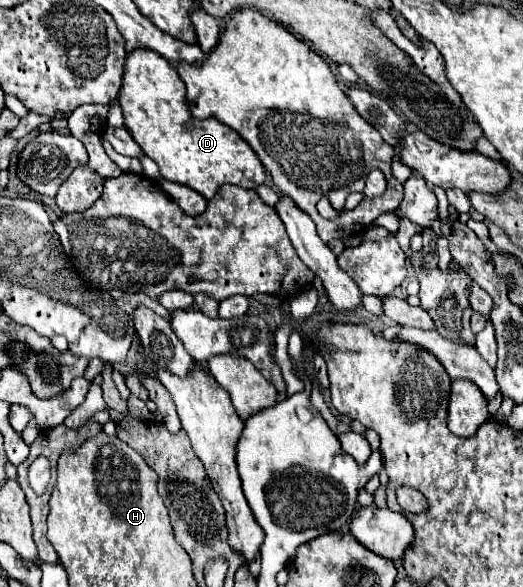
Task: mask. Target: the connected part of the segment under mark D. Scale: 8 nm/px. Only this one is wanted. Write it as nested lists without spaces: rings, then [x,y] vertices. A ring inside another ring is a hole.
[[[134,49],[128,55],[118,103],[124,113],[124,127],[144,153],[156,161],[164,179],[188,185],[206,199],[212,199],[226,183],[242,189],[256,189],[264,183],[264,165],[234,129],[216,119],[190,123],[186,85],[176,69],[158,53]]]

